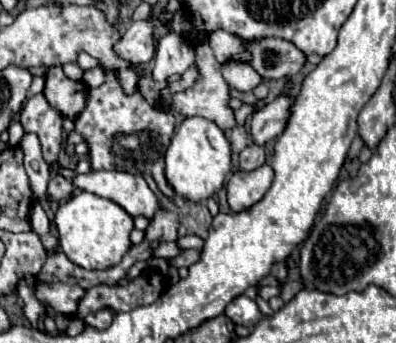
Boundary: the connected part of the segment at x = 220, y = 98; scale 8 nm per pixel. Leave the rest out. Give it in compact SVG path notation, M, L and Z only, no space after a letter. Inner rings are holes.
M209 43L199 45L195 51L197 51L197 67L199 67L201 79L193 87L189 87L189 89L185 89L181 93L173 93L171 103L185 117L199 115L199 117L215 121L223 131L227 131L227 129L231 129L235 125L235 117L233 117L233 109L227 107L227 103L229 103L229 85L225 83L225 79L221 75L221 65L213 57L213 51L211 51Z

